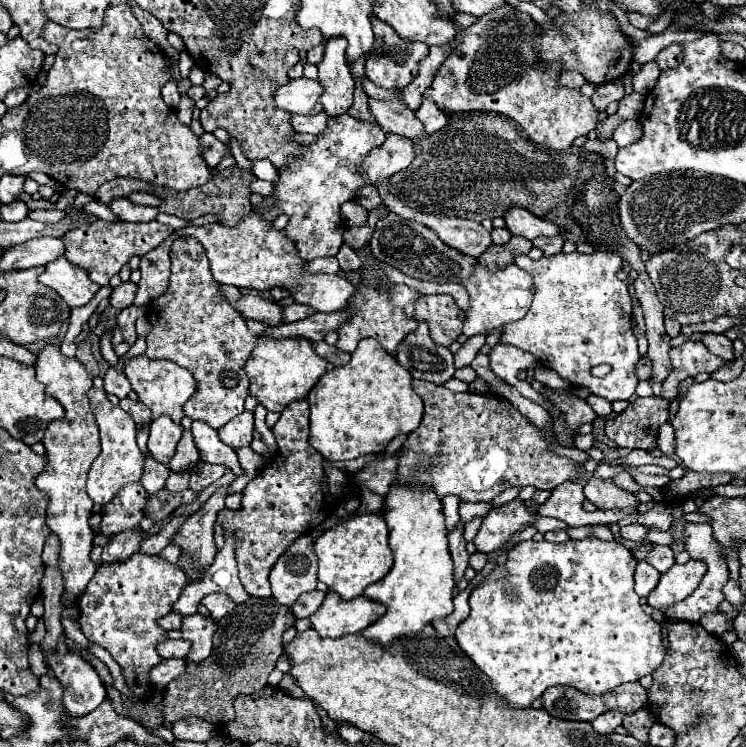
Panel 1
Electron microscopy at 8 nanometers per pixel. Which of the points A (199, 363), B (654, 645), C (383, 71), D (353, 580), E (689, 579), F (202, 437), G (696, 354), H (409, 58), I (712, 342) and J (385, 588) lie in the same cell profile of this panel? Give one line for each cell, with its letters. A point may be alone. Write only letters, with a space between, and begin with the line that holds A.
A
B
C H
D
E
F
G
I
J

